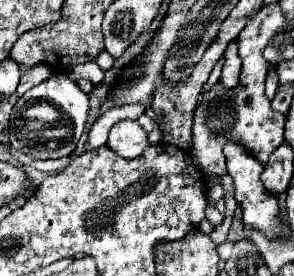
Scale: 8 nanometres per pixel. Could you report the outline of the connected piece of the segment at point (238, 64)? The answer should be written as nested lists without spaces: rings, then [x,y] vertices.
[[[230,41],[226,47],[226,53],[224,53],[220,83],[226,85],[226,89],[234,89],[240,83],[240,71],[242,71],[242,61],[238,57],[238,45],[236,45],[236,41]]]

